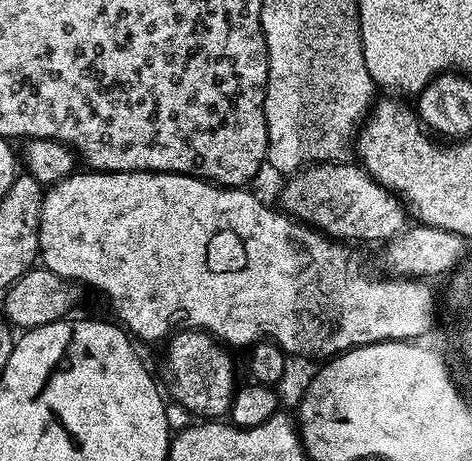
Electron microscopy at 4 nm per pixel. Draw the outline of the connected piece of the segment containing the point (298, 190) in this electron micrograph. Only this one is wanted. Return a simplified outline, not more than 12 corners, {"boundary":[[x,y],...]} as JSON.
{"boundary":[[360,164],[310,165],[281,189],[293,220],[346,243],[404,233],[407,210]]}

